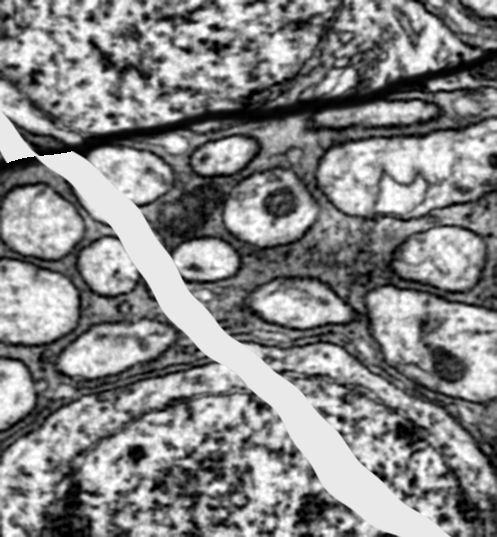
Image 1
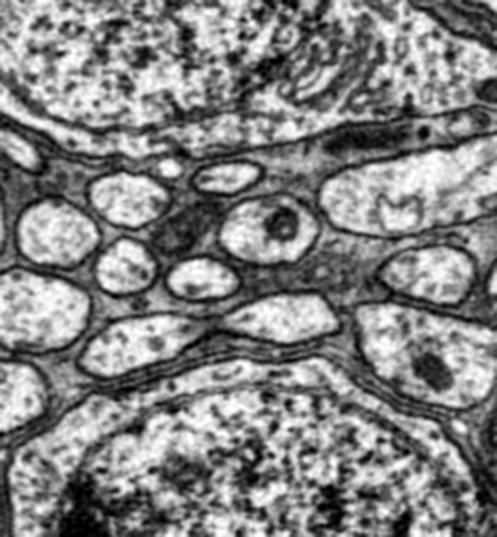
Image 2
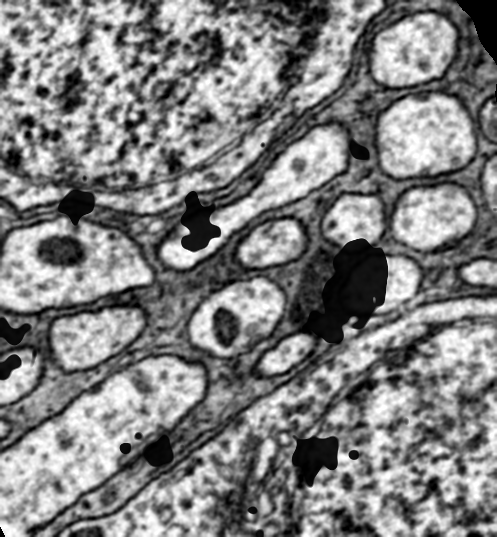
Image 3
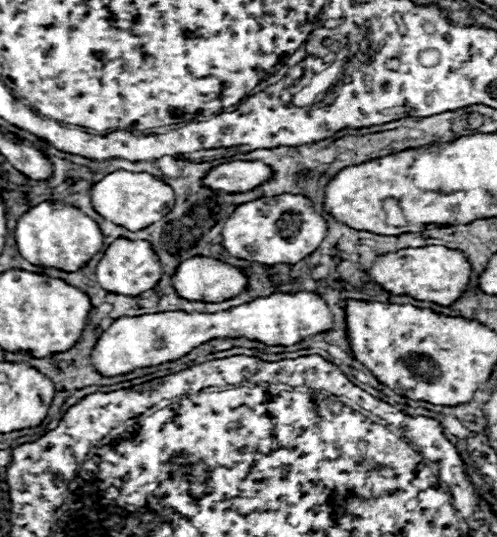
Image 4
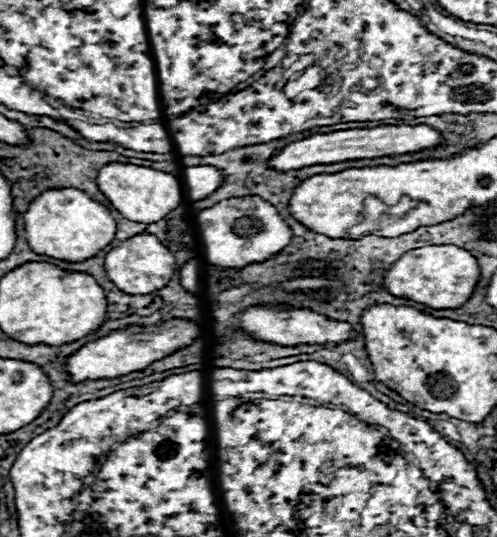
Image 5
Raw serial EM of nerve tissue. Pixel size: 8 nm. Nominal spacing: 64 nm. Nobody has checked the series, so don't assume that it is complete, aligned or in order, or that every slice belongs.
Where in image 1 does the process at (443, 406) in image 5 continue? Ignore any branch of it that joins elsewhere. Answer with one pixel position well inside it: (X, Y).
(460, 352)

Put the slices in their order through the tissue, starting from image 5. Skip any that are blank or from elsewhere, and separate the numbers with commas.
5, 1, 2, 4, 3

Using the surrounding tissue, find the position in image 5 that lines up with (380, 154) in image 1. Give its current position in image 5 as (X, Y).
(364, 181)

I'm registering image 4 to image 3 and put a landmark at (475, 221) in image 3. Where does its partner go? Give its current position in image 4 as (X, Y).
(23, 217)

